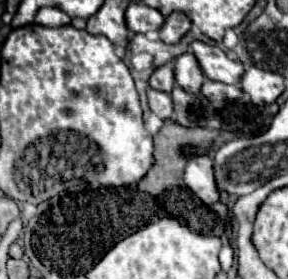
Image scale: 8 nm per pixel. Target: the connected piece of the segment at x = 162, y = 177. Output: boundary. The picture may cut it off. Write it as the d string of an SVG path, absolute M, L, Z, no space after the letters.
M167 119L163 123L163 127L159 129L159 133L153 137L153 157L155 163L153 167L147 171L147 175L137 183L137 189L141 189L141 193L149 193L149 195L159 195L169 187L177 187L181 185L181 175L183 175L183 167L187 165L187 161L195 155L207 153L207 149L211 147L213 139L217 137L215 129L203 129L203 127L195 127L195 129L187 129L177 125L175 121Z

